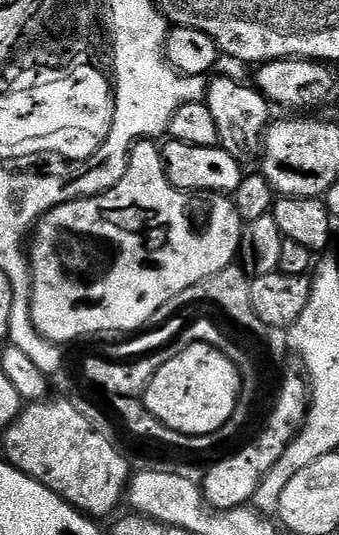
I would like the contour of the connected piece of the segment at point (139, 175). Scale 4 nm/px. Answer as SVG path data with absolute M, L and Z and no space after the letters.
M150 138L137 141L130 149L130 161L126 163L126 176L120 178L118 184L113 184L109 190L100 193L99 196L83 196L81 200L64 202L48 210L35 224L32 243L28 248L28 268L29 271L34 271L34 292L29 293L30 317L34 328L40 330L44 338L63 346L69 345L69 340L78 340L81 336L94 336L97 332L134 332L137 328L144 327L146 323L149 325L154 319L156 310L160 310L164 302L172 302L172 298L176 298L176 294L184 294L188 286L196 286L196 282L204 282L212 274L231 267L242 247L244 221L234 209L233 199L222 194L214 194L207 200L210 201L202 205L198 198L191 198L179 188L172 187L170 179L166 177L161 147Z

